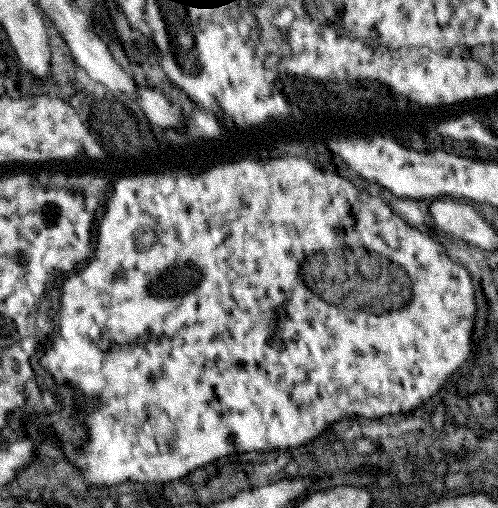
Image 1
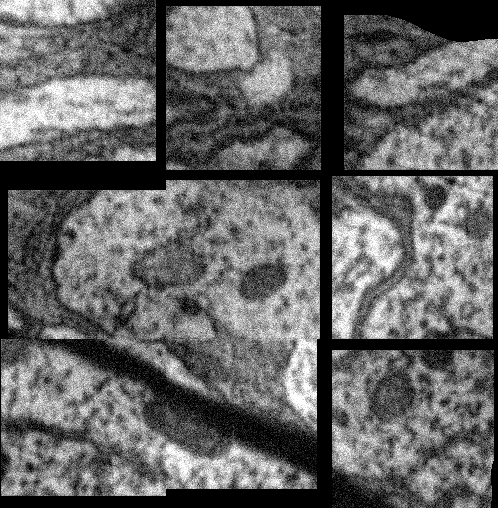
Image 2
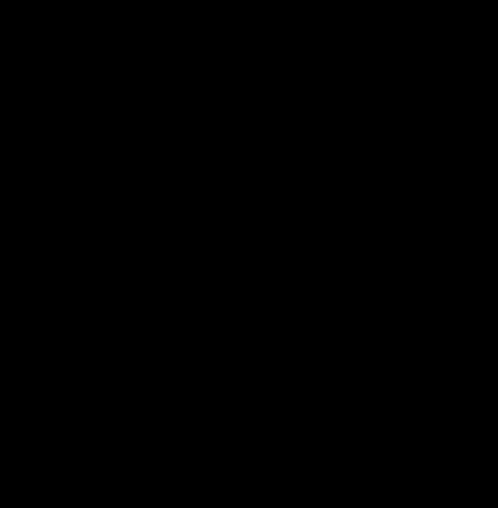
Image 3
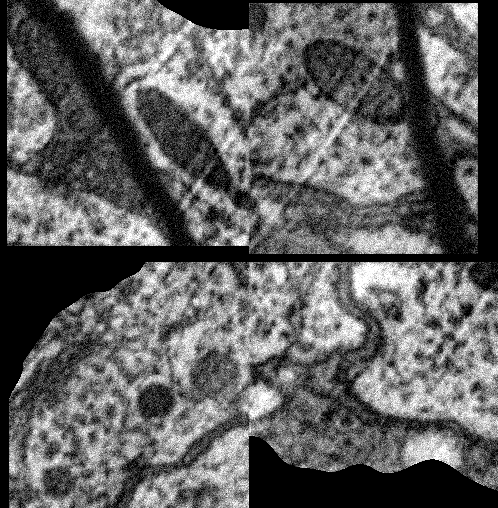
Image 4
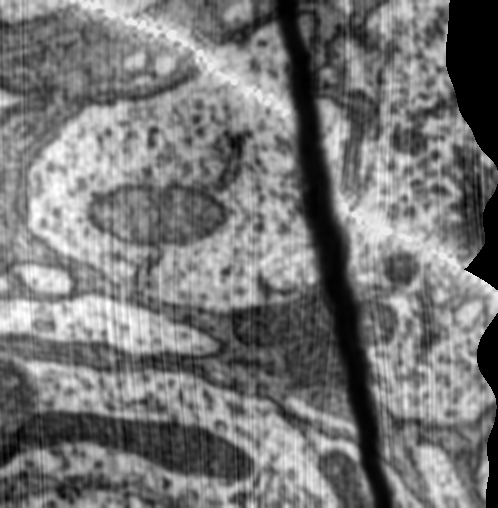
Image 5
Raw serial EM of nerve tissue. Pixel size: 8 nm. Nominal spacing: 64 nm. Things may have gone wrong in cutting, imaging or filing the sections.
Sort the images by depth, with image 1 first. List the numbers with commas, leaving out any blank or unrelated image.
1, 5, 4, 2

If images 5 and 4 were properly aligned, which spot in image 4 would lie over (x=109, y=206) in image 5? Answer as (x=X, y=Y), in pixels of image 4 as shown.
(x=397, y=118)

